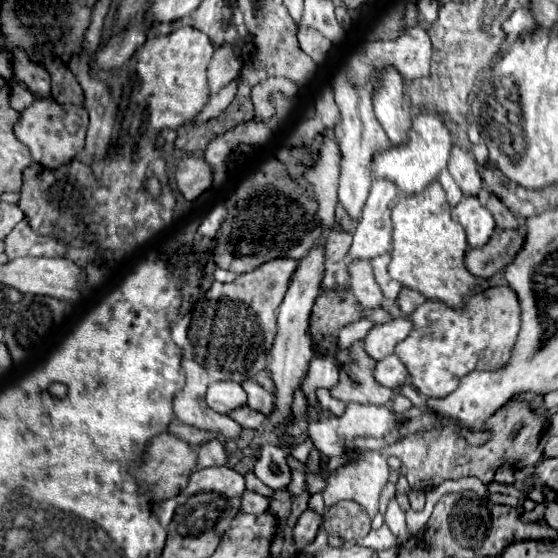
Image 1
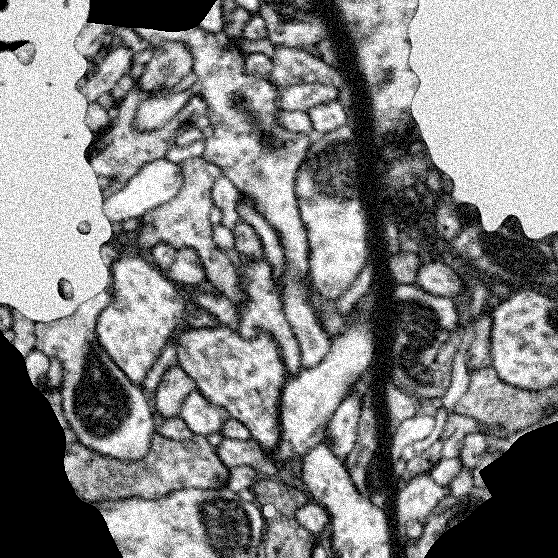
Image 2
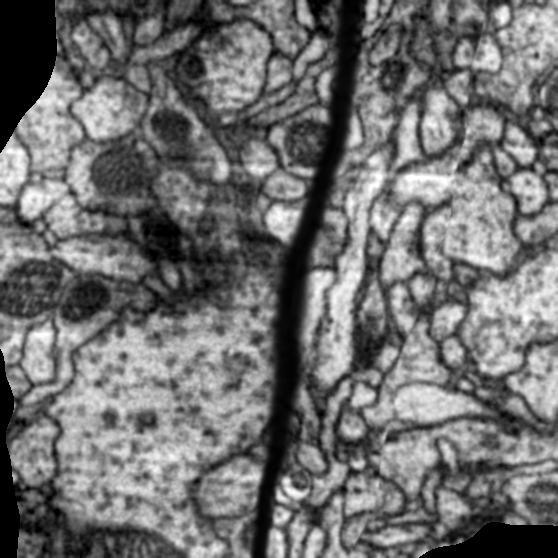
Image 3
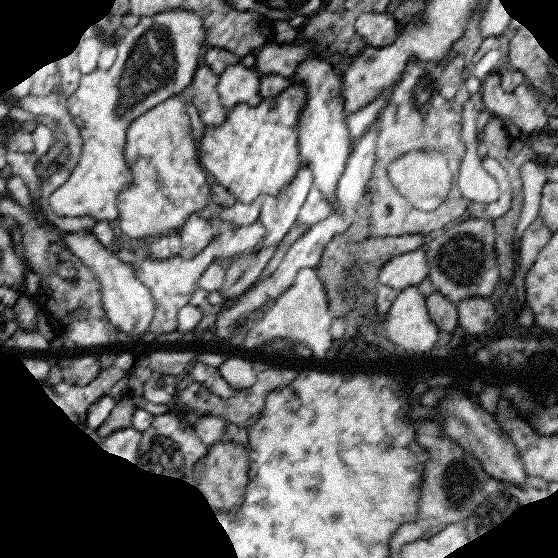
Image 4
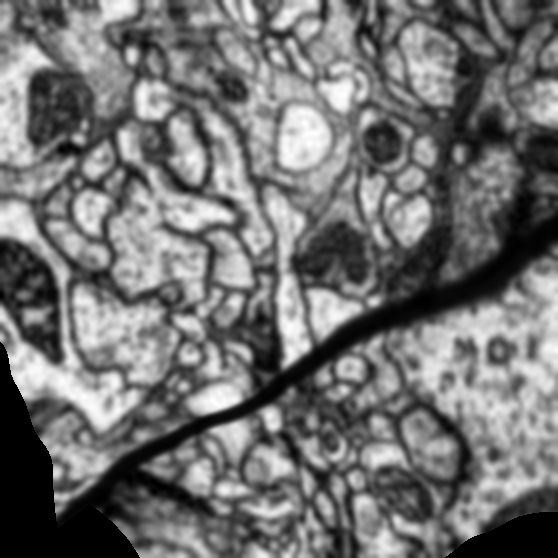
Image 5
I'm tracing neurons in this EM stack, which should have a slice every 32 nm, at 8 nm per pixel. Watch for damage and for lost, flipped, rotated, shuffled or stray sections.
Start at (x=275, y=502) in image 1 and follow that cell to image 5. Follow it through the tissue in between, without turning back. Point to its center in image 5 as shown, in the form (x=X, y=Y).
(x=336, y=485)

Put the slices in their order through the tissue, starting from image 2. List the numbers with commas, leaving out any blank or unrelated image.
2, 4, 3, 5, 1

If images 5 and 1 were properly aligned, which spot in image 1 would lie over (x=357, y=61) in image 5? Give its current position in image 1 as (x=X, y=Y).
(x=263, y=74)

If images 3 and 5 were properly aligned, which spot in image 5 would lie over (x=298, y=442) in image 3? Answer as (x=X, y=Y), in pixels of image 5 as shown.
(x=319, y=400)

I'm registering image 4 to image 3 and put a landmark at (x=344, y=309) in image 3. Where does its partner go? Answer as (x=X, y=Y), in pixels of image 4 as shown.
(x=270, y=283)

